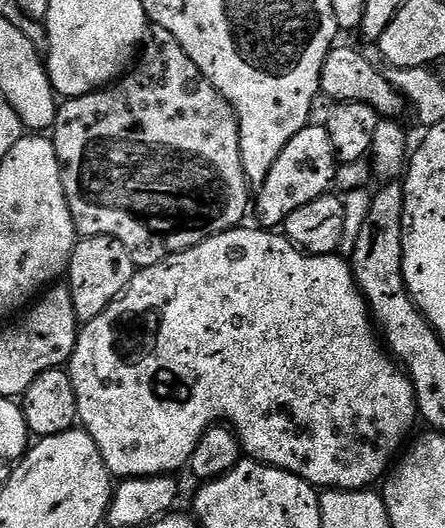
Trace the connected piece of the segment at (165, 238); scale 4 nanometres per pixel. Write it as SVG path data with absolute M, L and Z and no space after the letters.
M153 26L151 28L138 62L119 81L99 91L91 91L89 95L80 95L76 99L64 99L56 108L56 125L50 138L56 146L56 156L60 162L60 172L62 173L62 185L72 220L76 226L77 236L109 235L122 241L122 245L126 245L130 257L136 262L137 268L158 265L166 257L190 249L218 233L231 231L232 228L239 227L245 222L244 214L247 211L249 214L250 184L242 169L238 116L234 113L230 101L226 101L226 97L222 97L222 93L218 93L218 89L214 89L214 85L210 85L210 81L206 81L206 77L198 69L198 65L194 65L194 61L190 61L190 57L186 57L186 49L182 49L182 45L178 45L178 41L174 41L173 35L166 33L166 29L161 27Z

